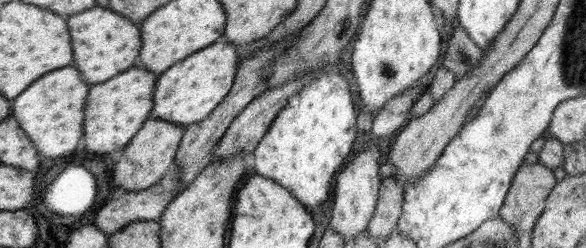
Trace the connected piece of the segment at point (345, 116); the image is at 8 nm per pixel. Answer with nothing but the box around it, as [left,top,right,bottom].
[252,70,357,211]

